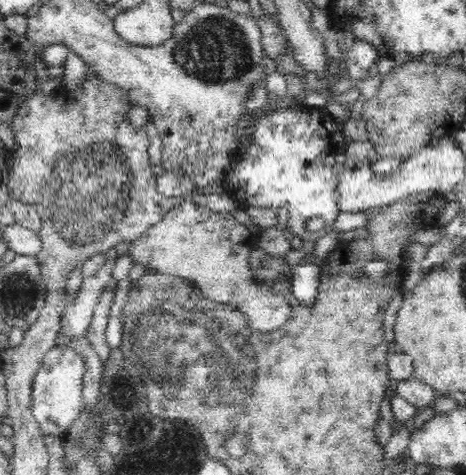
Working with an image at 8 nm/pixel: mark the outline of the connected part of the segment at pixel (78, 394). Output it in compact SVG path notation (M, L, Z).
M69 345L53 346L42 358L32 384L32 413L43 435L65 439L84 408L85 358Z

